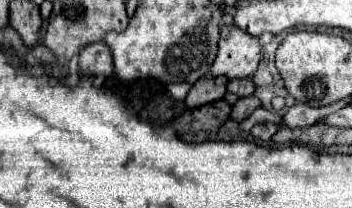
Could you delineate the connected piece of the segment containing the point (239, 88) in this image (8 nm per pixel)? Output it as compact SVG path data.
M236 78L228 82L228 92L234 92L238 96L250 96L254 92L254 84L250 78Z

